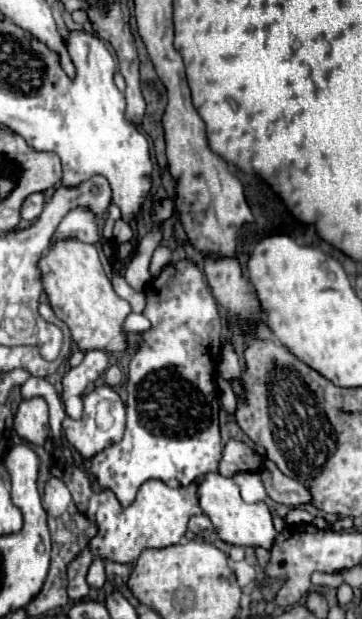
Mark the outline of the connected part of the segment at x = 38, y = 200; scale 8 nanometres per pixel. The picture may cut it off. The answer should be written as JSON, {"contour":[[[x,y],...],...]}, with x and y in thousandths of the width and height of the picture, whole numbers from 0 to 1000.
{"contour":[[[91,312],[91,315],[80,315],[80,318],[69,321],[64,334],[58,334],[58,341],[69,341],[69,347],[64,347],[69,357],[97,357],[97,354],[113,347],[119,334],[124,334],[119,312]]]}

